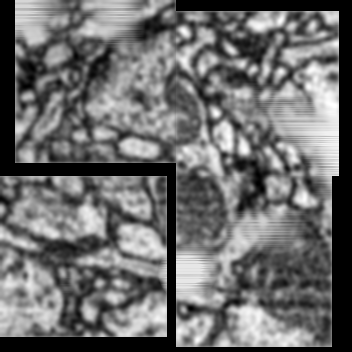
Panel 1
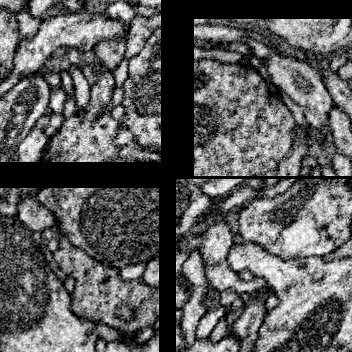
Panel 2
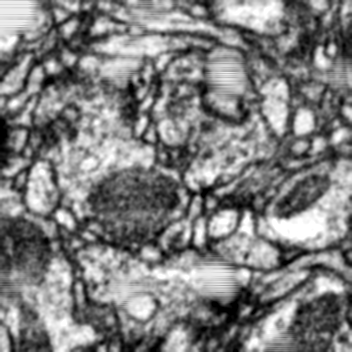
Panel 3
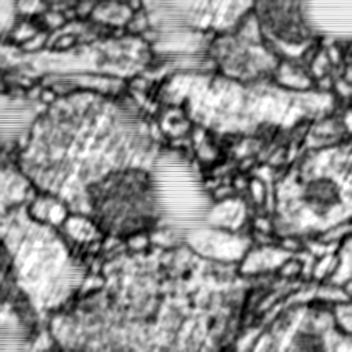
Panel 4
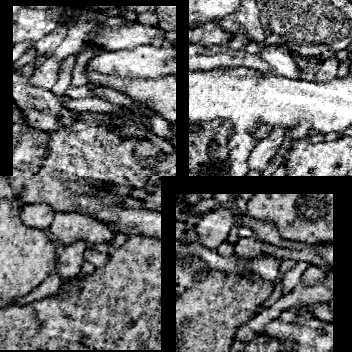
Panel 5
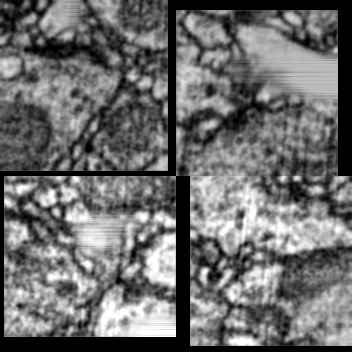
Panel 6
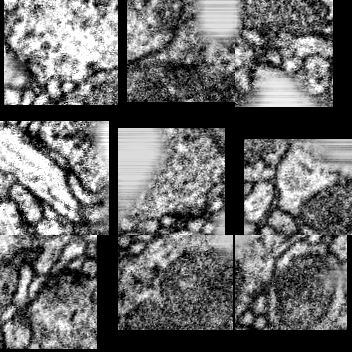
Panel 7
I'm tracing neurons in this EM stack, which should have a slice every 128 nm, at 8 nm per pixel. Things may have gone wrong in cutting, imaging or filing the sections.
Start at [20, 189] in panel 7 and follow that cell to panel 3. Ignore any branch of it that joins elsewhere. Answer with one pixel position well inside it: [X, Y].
[112, 183]

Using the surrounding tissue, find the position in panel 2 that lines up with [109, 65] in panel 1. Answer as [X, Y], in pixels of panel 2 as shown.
[275, 97]

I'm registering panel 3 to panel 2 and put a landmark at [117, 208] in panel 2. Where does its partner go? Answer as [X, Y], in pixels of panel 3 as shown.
[134, 197]

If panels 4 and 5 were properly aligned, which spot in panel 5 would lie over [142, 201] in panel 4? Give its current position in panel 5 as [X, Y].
[127, 198]

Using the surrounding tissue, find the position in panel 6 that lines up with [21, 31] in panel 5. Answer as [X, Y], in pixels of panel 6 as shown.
[197, 194]

